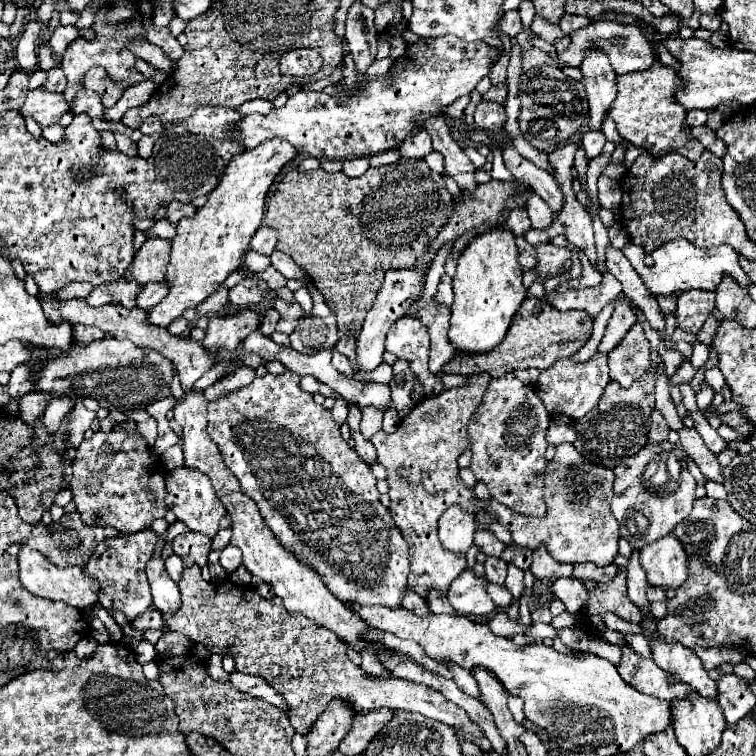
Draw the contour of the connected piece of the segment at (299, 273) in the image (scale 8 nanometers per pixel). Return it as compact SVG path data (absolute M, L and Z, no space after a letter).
M272 252L272 256L270 256L270 260L272 260L272 266L284 276L284 278L294 278L294 280L306 280L308 282L308 276L304 274L304 270L288 256L288 254L284 254L284 252Z

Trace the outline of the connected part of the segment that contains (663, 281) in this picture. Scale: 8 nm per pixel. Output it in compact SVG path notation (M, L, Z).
M678 238L678 240L662 244L660 248L654 250L654 266L652 268L648 268L644 264L644 248L636 248L636 244L626 244L622 248L622 252L630 260L634 270L642 276L644 284L648 286L648 290L652 294L668 296L668 294L684 292L684 290L692 290L692 288L714 290L716 284L720 284L722 274L732 276L742 288L750 288L748 276L746 276L746 272L742 272L740 264L738 264L738 252L728 244L716 246L716 248L696 248L688 240Z

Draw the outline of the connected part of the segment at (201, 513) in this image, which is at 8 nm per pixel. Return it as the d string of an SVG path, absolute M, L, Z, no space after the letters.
M174 468L164 474L166 478L166 506L176 514L178 520L182 520L190 530L208 534L210 538L216 536L219 531L220 520L226 514L226 510L216 496L209 477L199 470L186 468Z

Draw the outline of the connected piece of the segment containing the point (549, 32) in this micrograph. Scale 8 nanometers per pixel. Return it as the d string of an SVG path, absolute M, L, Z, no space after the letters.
M536 16L534 18L534 22L532 22L532 26L530 26L532 30L534 30L534 34L536 36L540 36L540 38L544 38L546 42L550 42L550 44L554 44L556 40L560 40L562 36L564 36L564 32L558 28L558 26L554 26L554 24L550 24L550 22L546 22L544 18L540 18L540 16Z

